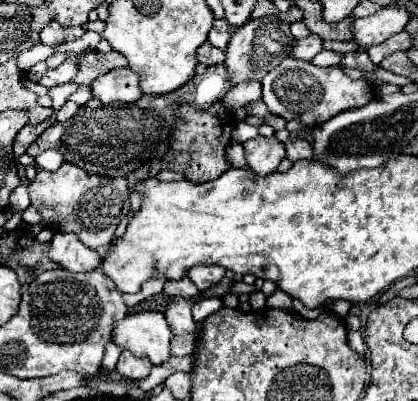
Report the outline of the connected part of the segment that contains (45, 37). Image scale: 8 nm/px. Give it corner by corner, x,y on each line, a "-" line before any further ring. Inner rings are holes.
52,21
52,23
40,32
40,41
43,45
48,46
60,43
65,39
70,42
81,38
85,31
80,26
64,28
58,22

